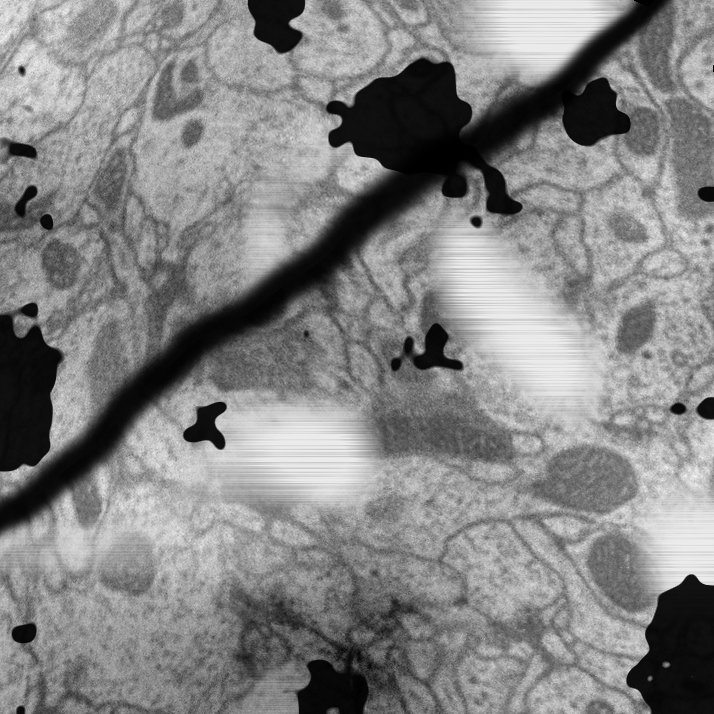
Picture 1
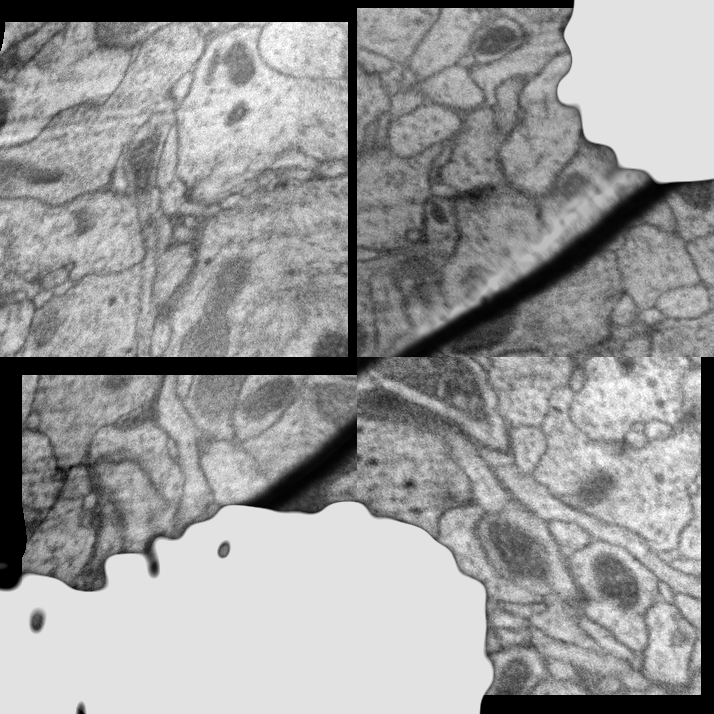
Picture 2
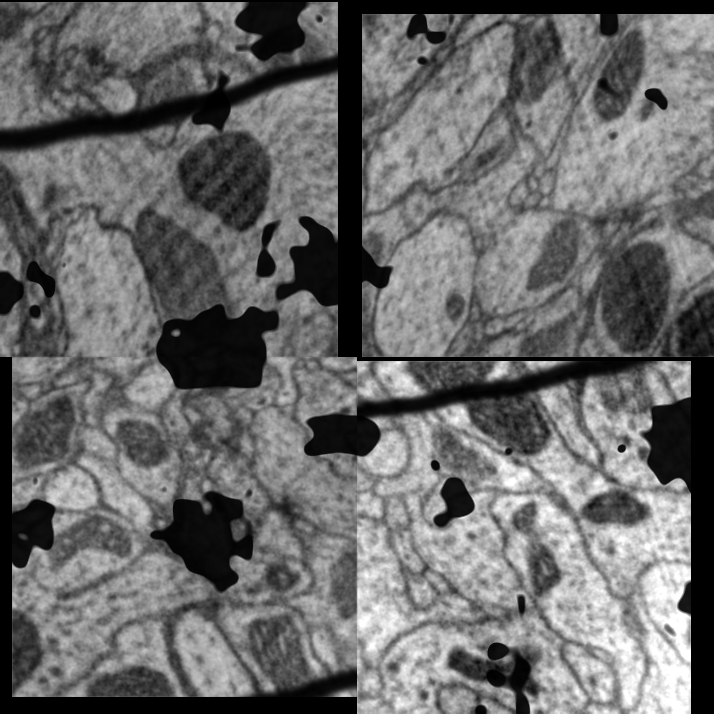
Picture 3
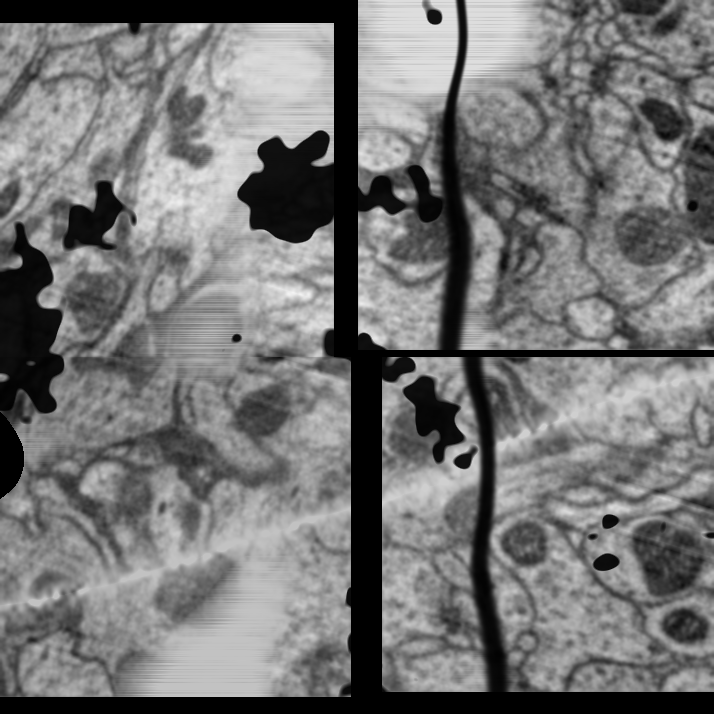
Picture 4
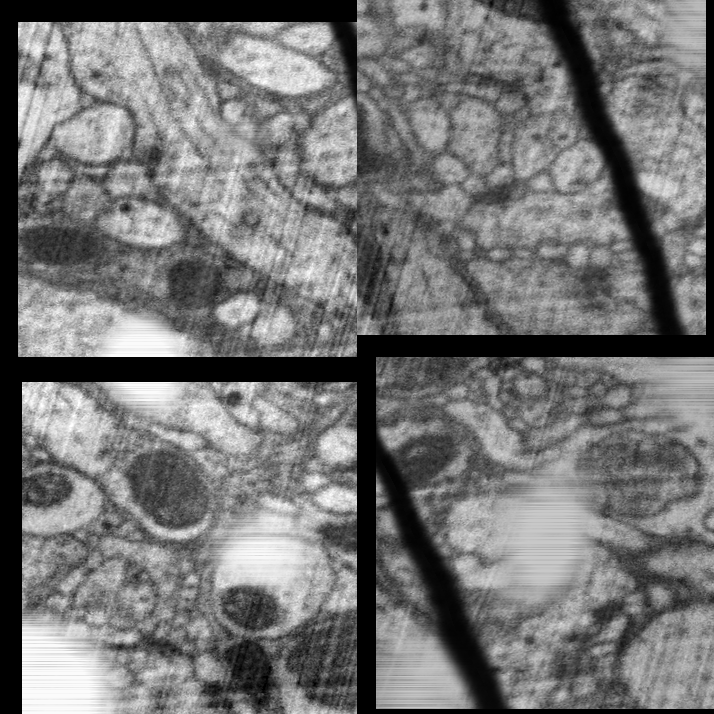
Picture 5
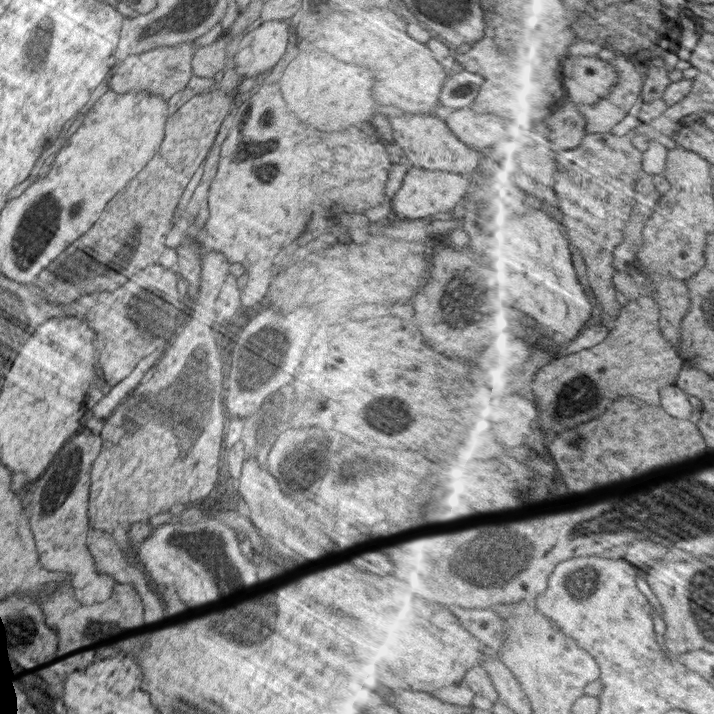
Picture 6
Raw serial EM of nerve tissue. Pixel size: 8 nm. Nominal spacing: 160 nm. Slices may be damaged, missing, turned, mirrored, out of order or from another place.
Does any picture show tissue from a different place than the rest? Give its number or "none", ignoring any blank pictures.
5

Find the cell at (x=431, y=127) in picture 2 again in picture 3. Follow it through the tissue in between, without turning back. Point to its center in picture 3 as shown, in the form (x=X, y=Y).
(x=72, y=490)

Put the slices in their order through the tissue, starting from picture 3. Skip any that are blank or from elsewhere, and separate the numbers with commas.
3, 4, 6, 1, 2

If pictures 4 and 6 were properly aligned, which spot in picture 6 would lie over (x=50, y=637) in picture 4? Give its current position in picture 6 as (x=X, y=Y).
(x=111, y=661)

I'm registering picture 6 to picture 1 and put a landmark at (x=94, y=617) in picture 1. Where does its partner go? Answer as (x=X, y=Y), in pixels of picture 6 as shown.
(x=213, y=678)

